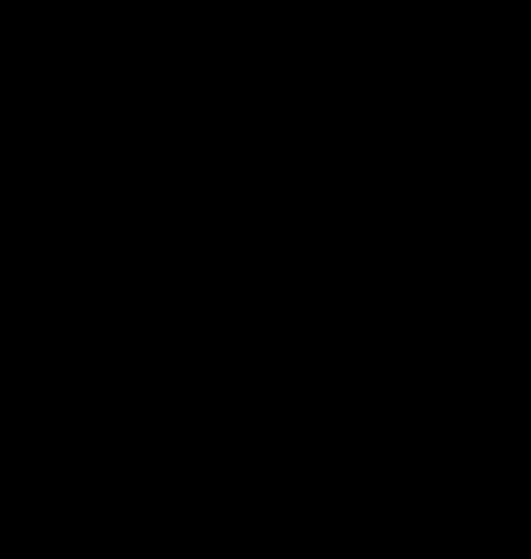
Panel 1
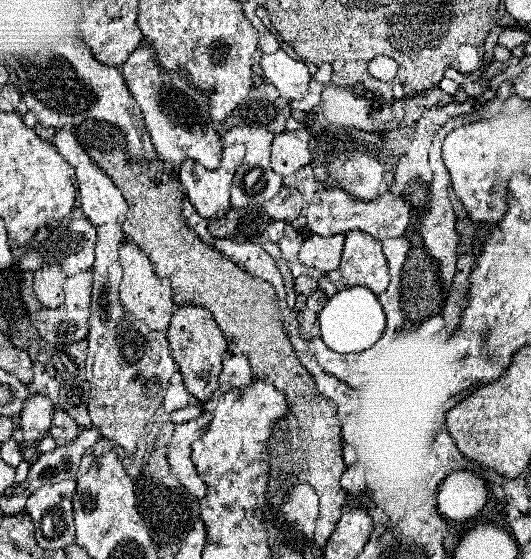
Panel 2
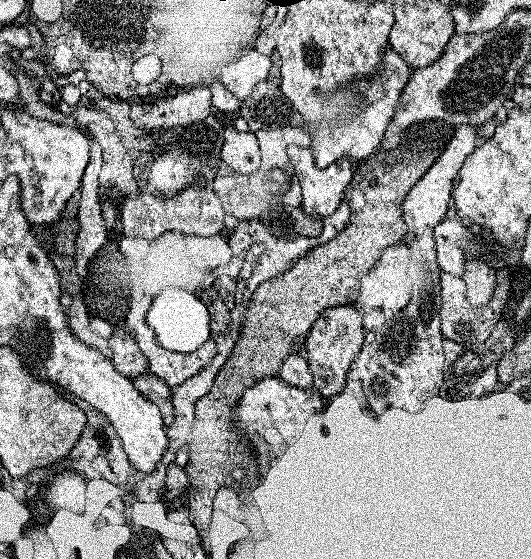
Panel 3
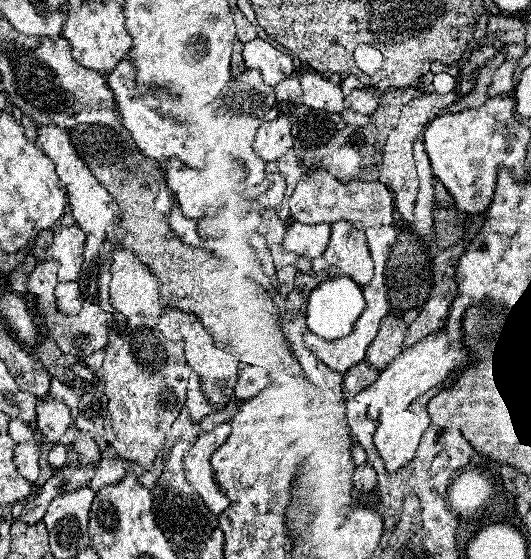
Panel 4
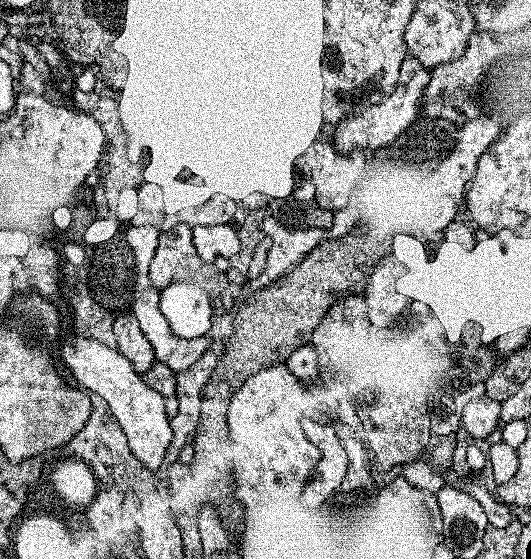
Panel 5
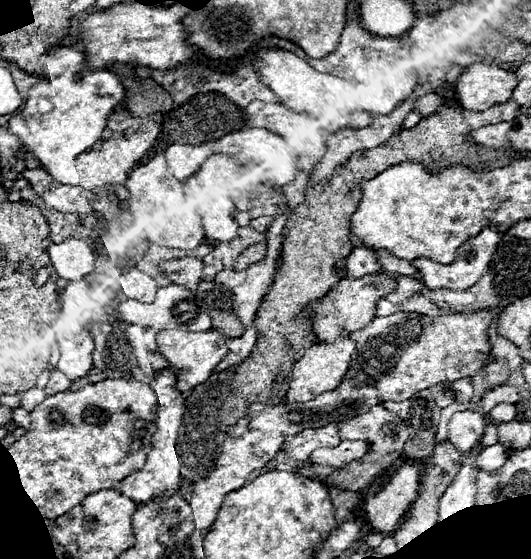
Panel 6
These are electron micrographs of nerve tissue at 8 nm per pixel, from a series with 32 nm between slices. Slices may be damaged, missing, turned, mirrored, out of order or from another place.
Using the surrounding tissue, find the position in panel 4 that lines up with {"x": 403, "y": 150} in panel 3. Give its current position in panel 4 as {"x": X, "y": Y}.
{"x": 115, "y": 154}

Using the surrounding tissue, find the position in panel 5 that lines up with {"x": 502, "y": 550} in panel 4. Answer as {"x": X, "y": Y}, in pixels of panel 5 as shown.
{"x": 39, "y": 540}

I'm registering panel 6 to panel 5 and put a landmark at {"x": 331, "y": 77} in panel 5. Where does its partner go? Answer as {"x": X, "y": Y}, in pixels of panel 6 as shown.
{"x": 109, "y": 409}

